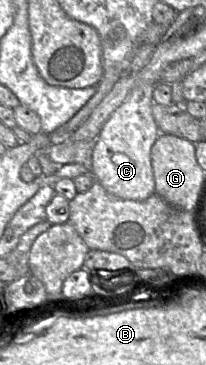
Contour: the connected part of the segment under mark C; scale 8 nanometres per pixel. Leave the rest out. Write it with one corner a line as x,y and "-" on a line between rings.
140,83
111,114
95,140
90,160
90,173
111,195
143,201
155,194
151,149
160,130
152,114
154,83

